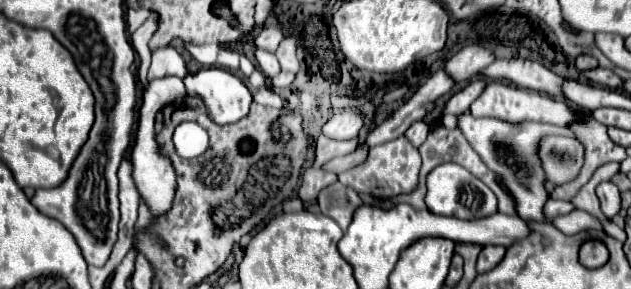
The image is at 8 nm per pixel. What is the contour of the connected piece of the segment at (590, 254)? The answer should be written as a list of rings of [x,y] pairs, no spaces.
[[[589,239],[581,245],[581,251],[579,251],[579,261],[581,265],[593,269],[593,267],[601,267],[609,261],[609,249],[605,247],[603,241],[595,241],[595,239]]]

